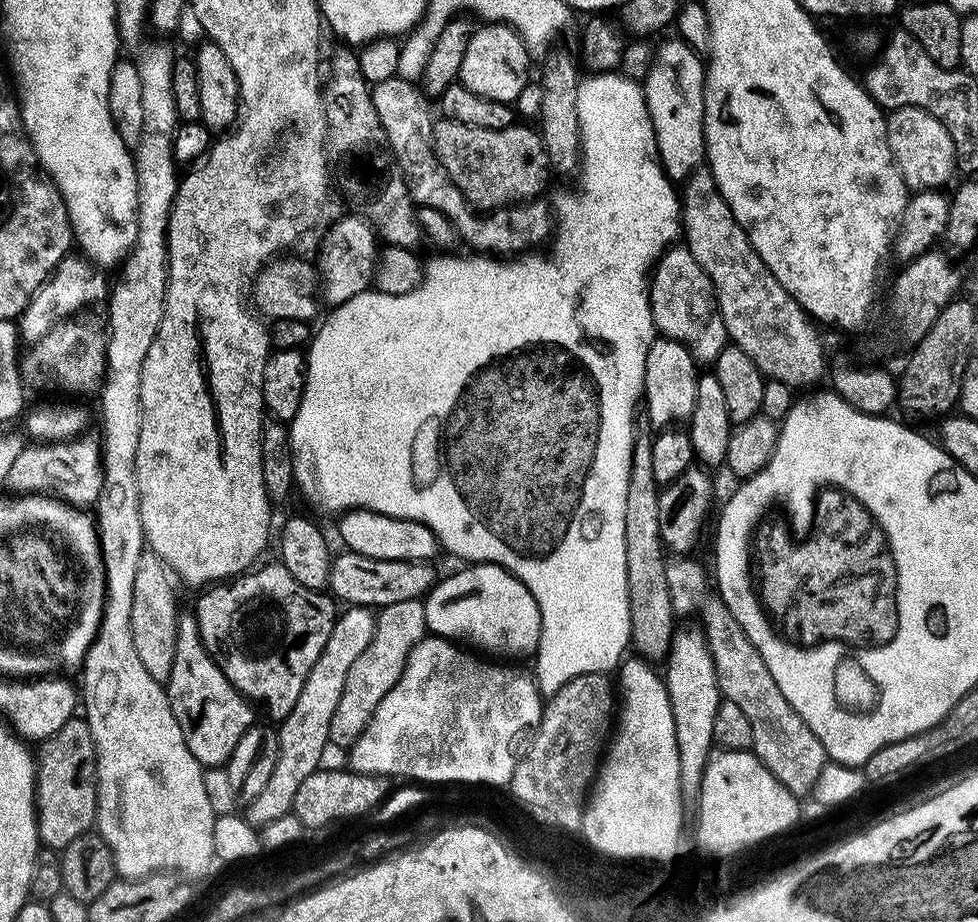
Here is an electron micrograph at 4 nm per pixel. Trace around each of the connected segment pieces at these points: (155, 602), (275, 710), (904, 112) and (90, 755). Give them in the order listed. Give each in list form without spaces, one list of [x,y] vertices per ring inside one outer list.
[[[141,559],[136,570],[136,603],[130,614],[130,634],[134,638],[134,650],[138,650],[138,658],[142,658],[142,666],[146,666],[150,678],[164,682],[170,674],[170,666],[174,666],[178,611],[168,589],[169,573],[155,559],[152,560]]]
[[[284,564],[259,568],[201,591],[194,615],[204,648],[222,674],[248,701],[258,708],[260,704],[273,722],[279,722],[294,710],[314,662],[326,650],[333,617],[312,604],[317,593],[303,588]]]
[[[906,106],[891,109],[887,113],[886,119],[888,121],[886,138],[890,146],[890,154],[909,189],[916,192],[940,190],[945,187],[943,184],[952,175],[957,175],[954,142],[946,130],[946,126],[942,126],[942,122],[938,122],[938,118],[934,118],[934,114],[914,106]]]
[[[87,719],[68,720],[62,730],[43,741],[39,748],[40,756],[38,752],[35,757],[36,828],[45,849],[63,850],[96,822],[96,747]]]

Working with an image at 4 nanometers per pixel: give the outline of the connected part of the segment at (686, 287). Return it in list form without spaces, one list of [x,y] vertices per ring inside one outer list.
[[[673,246],[657,259],[656,267],[653,268],[650,277],[648,305],[652,308],[652,323],[655,331],[661,337],[669,340],[677,340],[682,332],[692,334],[692,332],[706,330],[710,326],[710,310],[720,310],[716,301],[716,288],[713,286],[712,280],[686,246]]]

